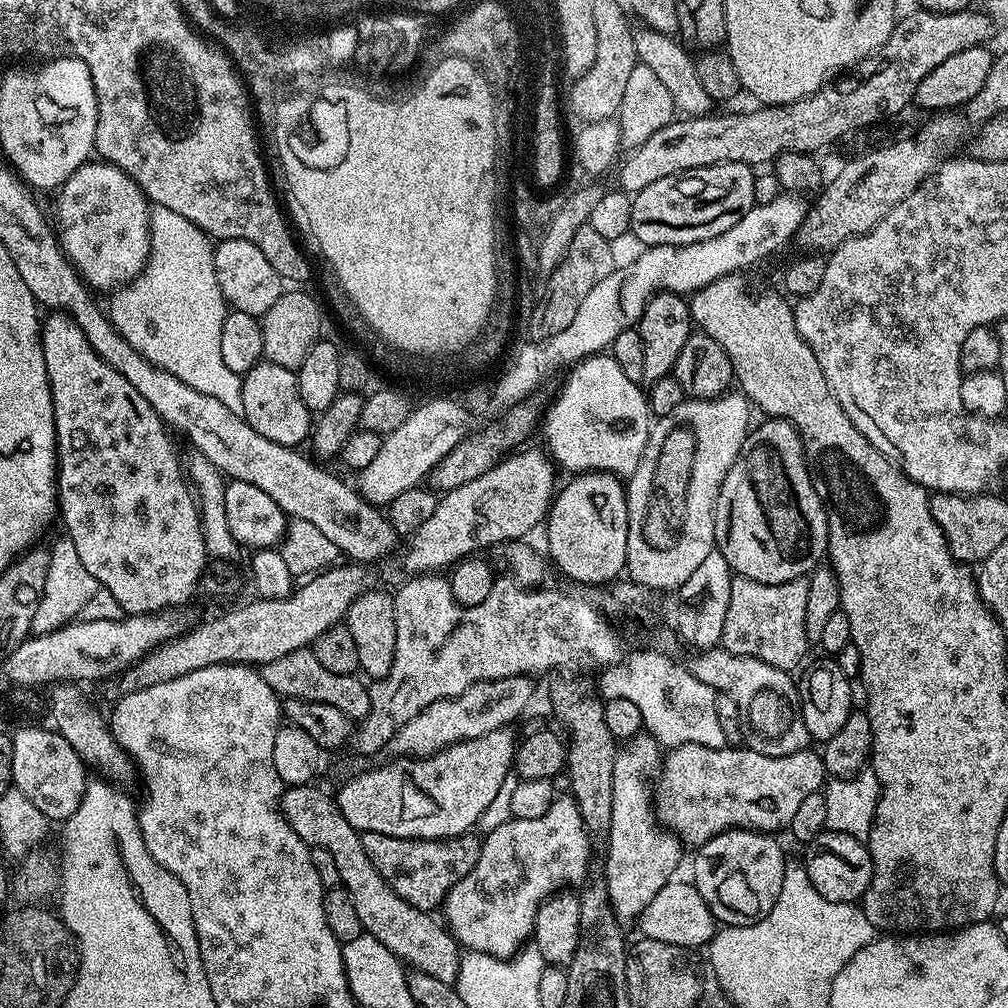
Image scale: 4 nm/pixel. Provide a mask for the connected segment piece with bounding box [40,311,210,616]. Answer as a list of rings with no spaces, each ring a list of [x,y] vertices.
[[[53,311],[43,317],[40,326],[40,345],[42,354],[46,358],[46,374],[50,382],[50,394],[52,395],[52,405],[54,406],[54,426],[56,427],[56,486],[58,489],[58,516],[64,519],[64,528],[67,539],[74,542],[74,550],[78,550],[78,558],[82,558],[82,566],[94,574],[97,585],[105,587],[114,594],[114,598],[121,604],[125,613],[141,616],[147,612],[162,612],[171,609],[172,604],[184,604],[192,596],[192,591],[196,588],[196,583],[201,583],[205,575],[206,565],[210,557],[203,542],[203,527],[200,525],[200,508],[197,504],[197,495],[193,491],[192,485],[182,467],[181,457],[176,457],[176,448],[172,445],[172,440],[168,437],[169,429],[166,427],[160,415],[86,342],[86,334],[65,312]]]

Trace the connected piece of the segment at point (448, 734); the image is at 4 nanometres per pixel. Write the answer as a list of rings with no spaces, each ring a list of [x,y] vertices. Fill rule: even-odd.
[[[507,676],[497,680],[480,680],[474,686],[462,690],[457,696],[447,696],[438,702],[430,702],[426,710],[419,712],[389,742],[387,751],[396,758],[419,758],[441,752],[451,744],[473,740],[494,730],[507,727],[528,708],[532,700],[532,676]]]

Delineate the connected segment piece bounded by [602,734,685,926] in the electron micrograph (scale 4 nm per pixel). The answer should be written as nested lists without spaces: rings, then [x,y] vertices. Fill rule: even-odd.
[[[637,734],[619,745],[614,758],[613,766],[613,798],[612,821],[610,822],[609,836],[606,841],[608,847],[608,861],[604,864],[602,878],[608,886],[608,897],[612,908],[616,912],[621,925],[639,921],[640,912],[650,906],[650,898],[662,890],[677,875],[680,868],[680,859],[683,858],[685,849],[682,841],[675,832],[665,828],[656,816],[654,807],[654,773],[662,763],[662,745],[649,734]]]

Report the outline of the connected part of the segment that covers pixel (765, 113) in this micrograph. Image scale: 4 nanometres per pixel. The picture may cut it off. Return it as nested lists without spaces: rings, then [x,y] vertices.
[[[919,10],[910,14],[909,17],[897,19],[887,42],[877,52],[864,57],[859,64],[855,65],[856,76],[841,75],[835,81],[836,88],[835,83],[829,82],[806,98],[795,100],[792,104],[770,104],[761,107],[759,109],[761,112],[736,112],[733,116],[709,114],[695,118],[672,119],[669,124],[662,126],[662,130],[658,130],[658,134],[650,134],[650,138],[646,138],[642,146],[631,149],[627,153],[628,157],[625,155],[619,161],[619,187],[629,194],[635,194],[641,192],[646,186],[650,186],[650,182],[658,182],[658,178],[676,176],[680,172],[689,172],[702,166],[714,166],[722,162],[742,162],[753,166],[764,163],[767,165],[786,151],[816,154],[819,148],[842,139],[847,132],[852,132],[855,128],[864,128],[867,124],[876,124],[879,120],[888,120],[891,116],[898,115],[907,104],[911,105],[915,101],[918,82],[922,82],[922,78],[926,78],[926,74],[934,70],[934,66],[946,62],[950,54],[958,54],[967,48],[987,45],[992,31],[994,31],[993,22],[983,10],[967,12]]]

